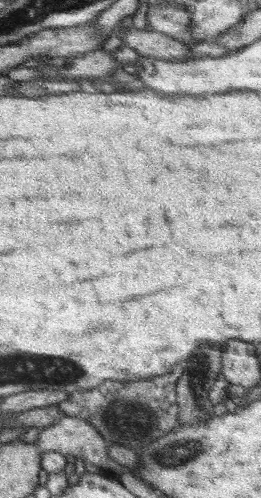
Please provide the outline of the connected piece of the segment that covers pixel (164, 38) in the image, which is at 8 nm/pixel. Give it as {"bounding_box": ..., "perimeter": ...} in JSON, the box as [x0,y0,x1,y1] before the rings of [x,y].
{"bounding_box":[123,27,195,61],"perimeter":[[[136,27],[123,29],[123,46],[136,50],[141,57],[153,57],[159,60],[188,61],[195,59],[190,47],[185,43],[156,30]]]}

